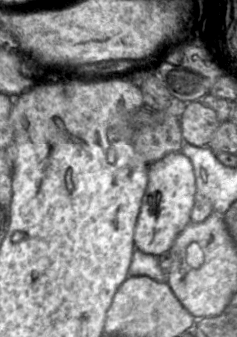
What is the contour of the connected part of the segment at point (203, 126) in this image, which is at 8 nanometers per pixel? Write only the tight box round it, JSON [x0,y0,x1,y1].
[180,100,221,147]

